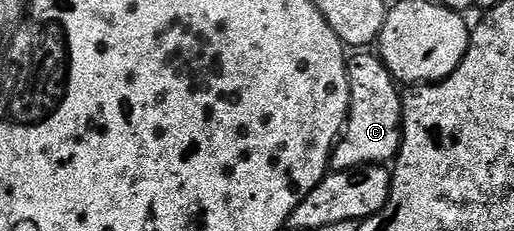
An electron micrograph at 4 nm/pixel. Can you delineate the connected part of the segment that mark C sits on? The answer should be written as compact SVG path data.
M357 52L348 59L349 64L349 118L345 122L345 129L341 137L333 145L333 154L329 158L329 165L334 171L357 170L360 166L376 166L389 164L397 157L401 150L401 100L402 91L399 83L380 57L373 52Z

